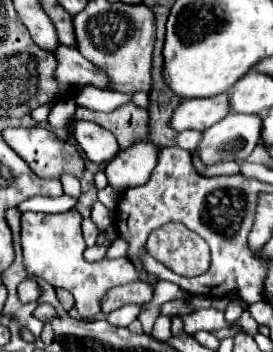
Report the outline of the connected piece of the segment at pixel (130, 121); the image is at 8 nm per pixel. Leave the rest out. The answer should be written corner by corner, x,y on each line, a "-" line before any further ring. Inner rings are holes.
126,102
118,106
114,112
94,112
94,110
78,110
78,120
90,120
104,128
108,128
116,140
120,150
126,150
132,146
132,142
144,140
148,136
148,112
144,108
138,108
134,102

